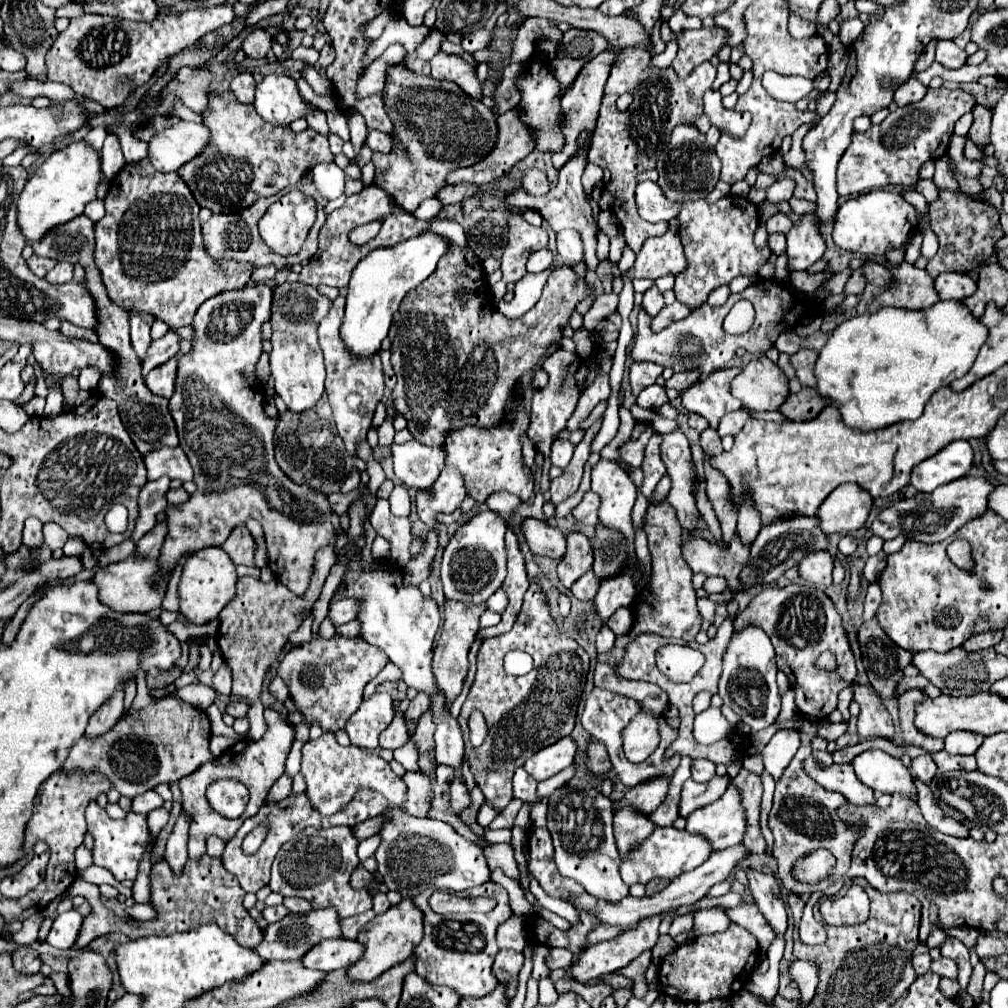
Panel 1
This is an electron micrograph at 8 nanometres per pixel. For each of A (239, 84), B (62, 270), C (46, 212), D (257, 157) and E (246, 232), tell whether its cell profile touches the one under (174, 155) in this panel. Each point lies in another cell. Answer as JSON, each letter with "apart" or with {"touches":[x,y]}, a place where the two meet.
{"A":"apart","B":"apart","C":"apart","D":{"touches":[202,150]},"E":"apart"}

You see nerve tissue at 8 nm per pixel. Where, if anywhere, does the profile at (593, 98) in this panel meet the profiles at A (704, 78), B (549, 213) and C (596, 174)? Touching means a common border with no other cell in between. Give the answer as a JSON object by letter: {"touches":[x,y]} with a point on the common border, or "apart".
{"A":{"touches":[603,90]},"B":{"touches":[577,146]},"C":"apart"}

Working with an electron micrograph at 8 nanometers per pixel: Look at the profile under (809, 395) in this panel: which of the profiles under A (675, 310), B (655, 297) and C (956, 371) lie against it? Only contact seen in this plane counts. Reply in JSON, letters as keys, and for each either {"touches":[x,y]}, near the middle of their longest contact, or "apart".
{"A":"apart","B":"apart","C":{"touches":[821,395]}}

